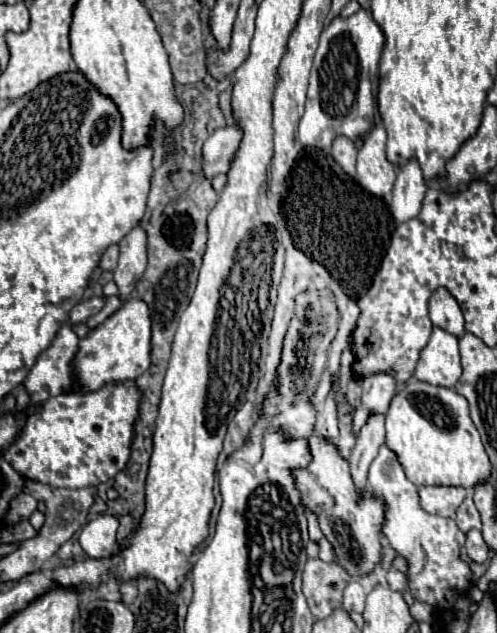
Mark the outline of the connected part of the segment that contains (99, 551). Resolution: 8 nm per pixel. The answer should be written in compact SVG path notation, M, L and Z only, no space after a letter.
M99 514L95 520L87 522L81 530L79 544L91 558L103 558L105 554L113 554L117 548L117 528L119 518L113 514Z

